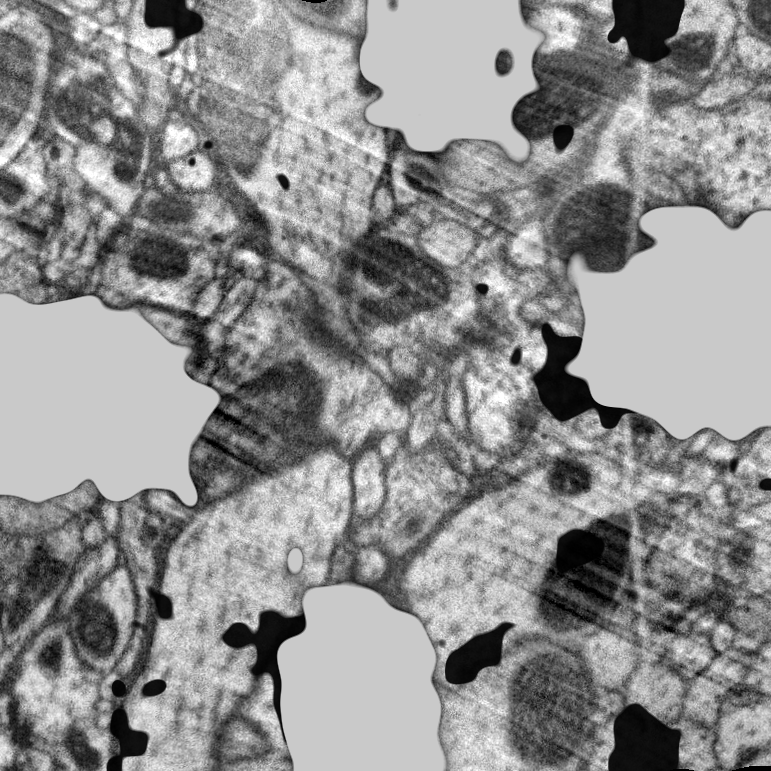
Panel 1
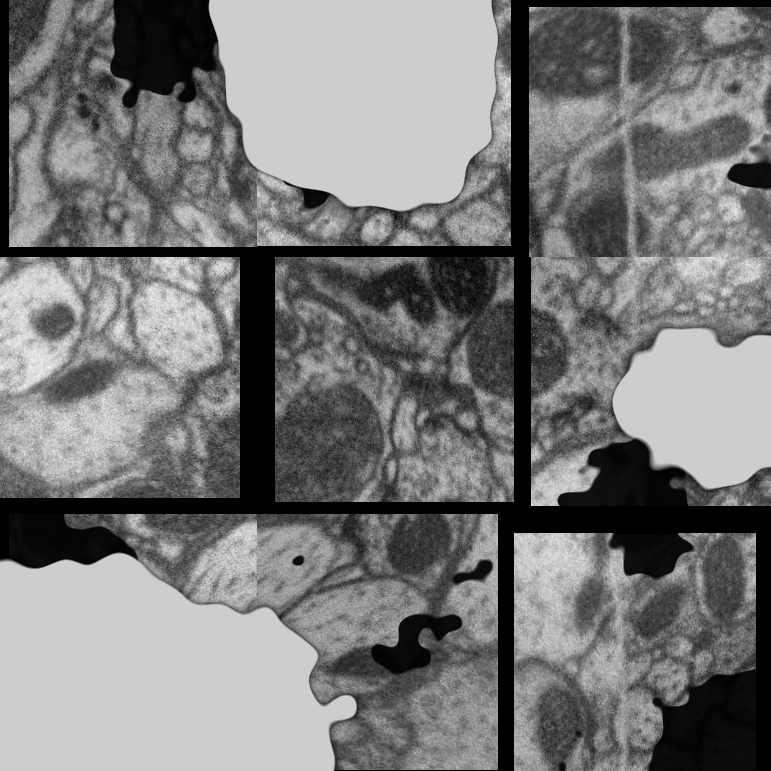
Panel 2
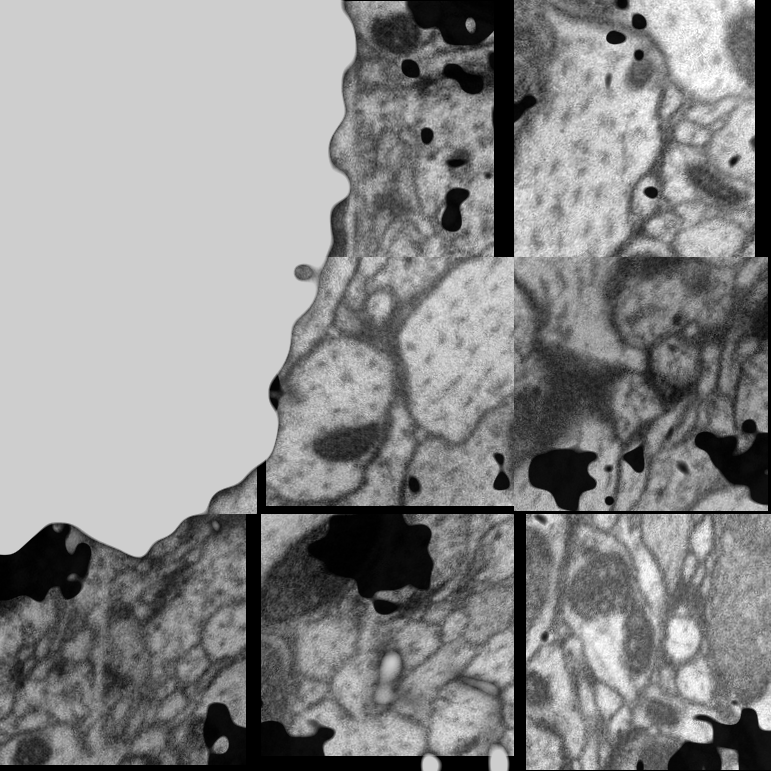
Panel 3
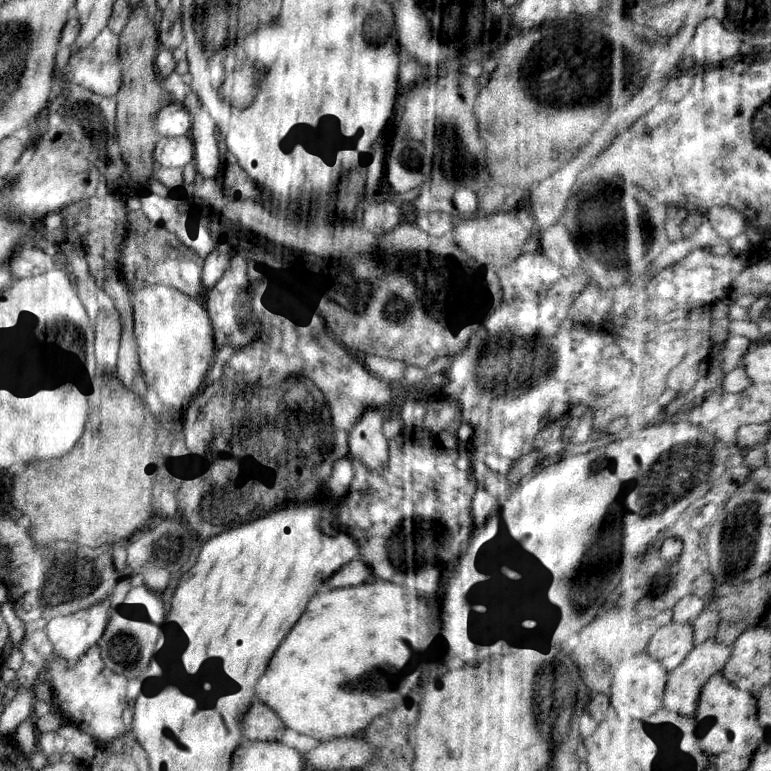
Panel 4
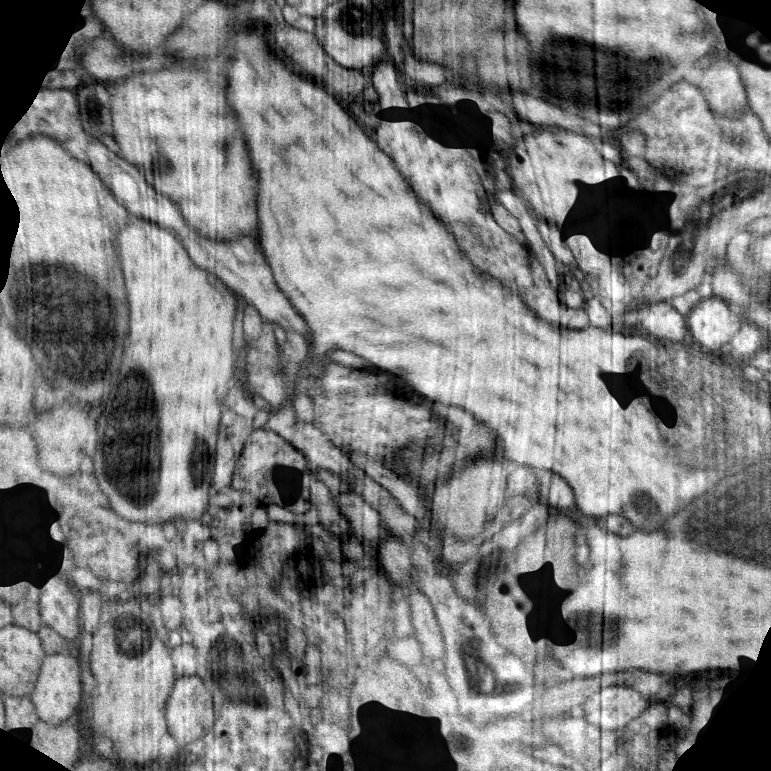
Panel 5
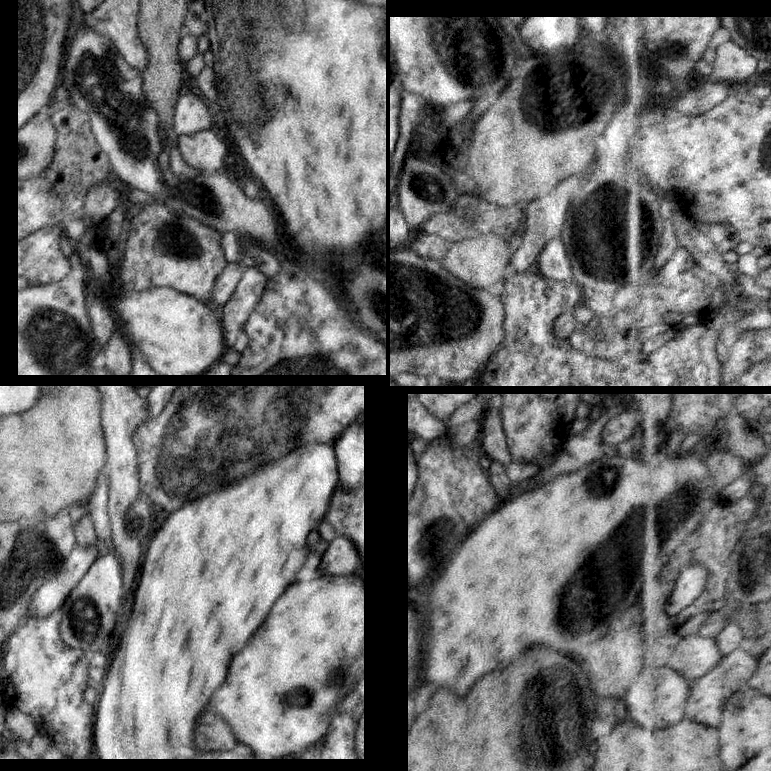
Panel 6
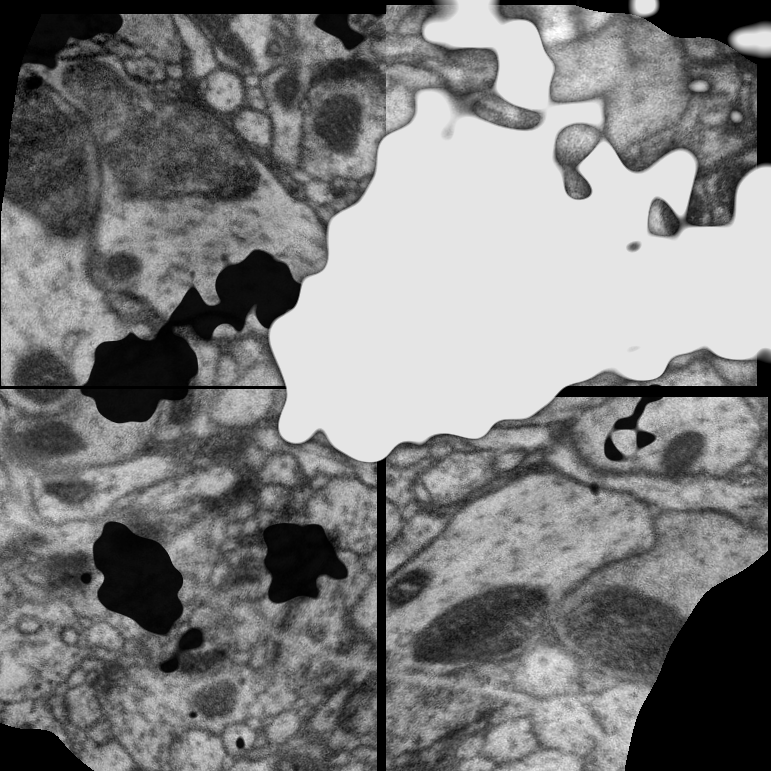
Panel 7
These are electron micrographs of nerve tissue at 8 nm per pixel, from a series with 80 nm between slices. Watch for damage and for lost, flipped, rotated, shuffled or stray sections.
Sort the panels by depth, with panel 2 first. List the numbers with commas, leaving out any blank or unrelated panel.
2, 4, 6, 1, 3, 7, 5

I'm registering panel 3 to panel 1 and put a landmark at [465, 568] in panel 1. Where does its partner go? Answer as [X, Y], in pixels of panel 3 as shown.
[467, 325]

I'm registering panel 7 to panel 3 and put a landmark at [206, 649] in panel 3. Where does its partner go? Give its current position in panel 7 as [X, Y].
[218, 740]

